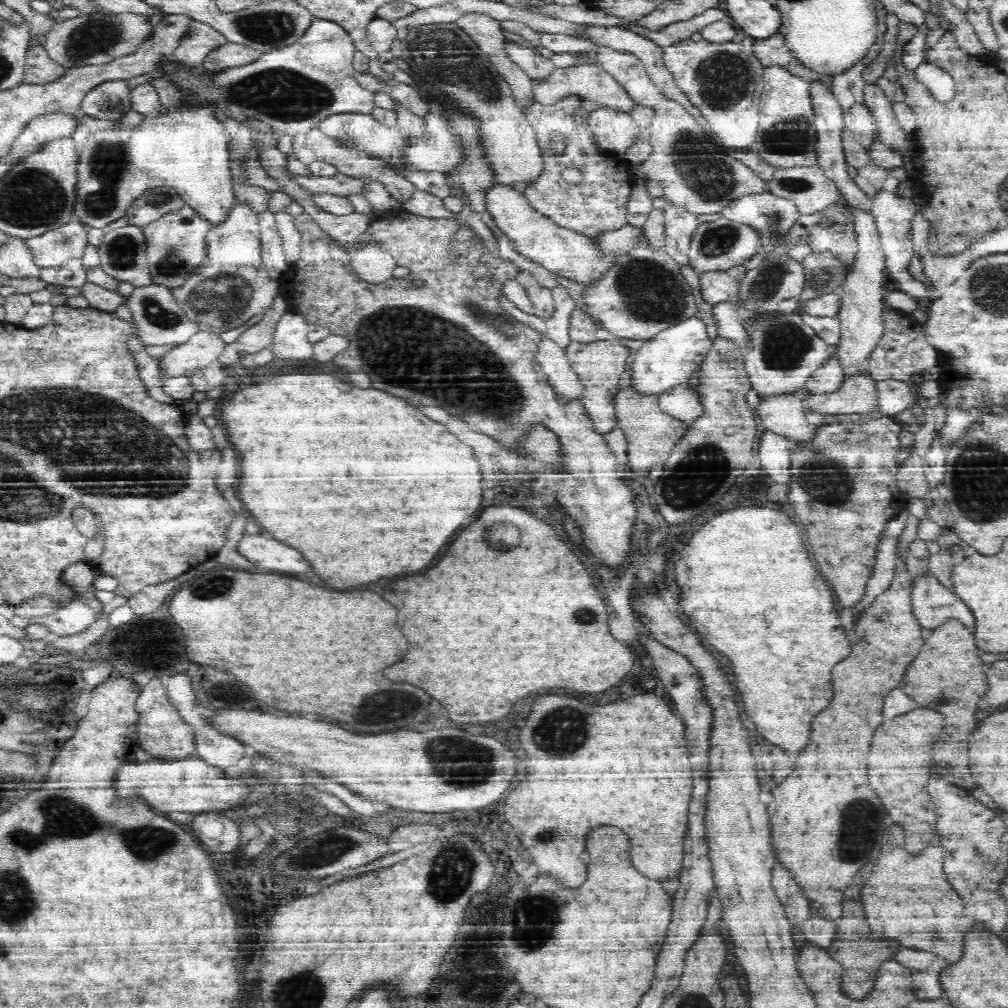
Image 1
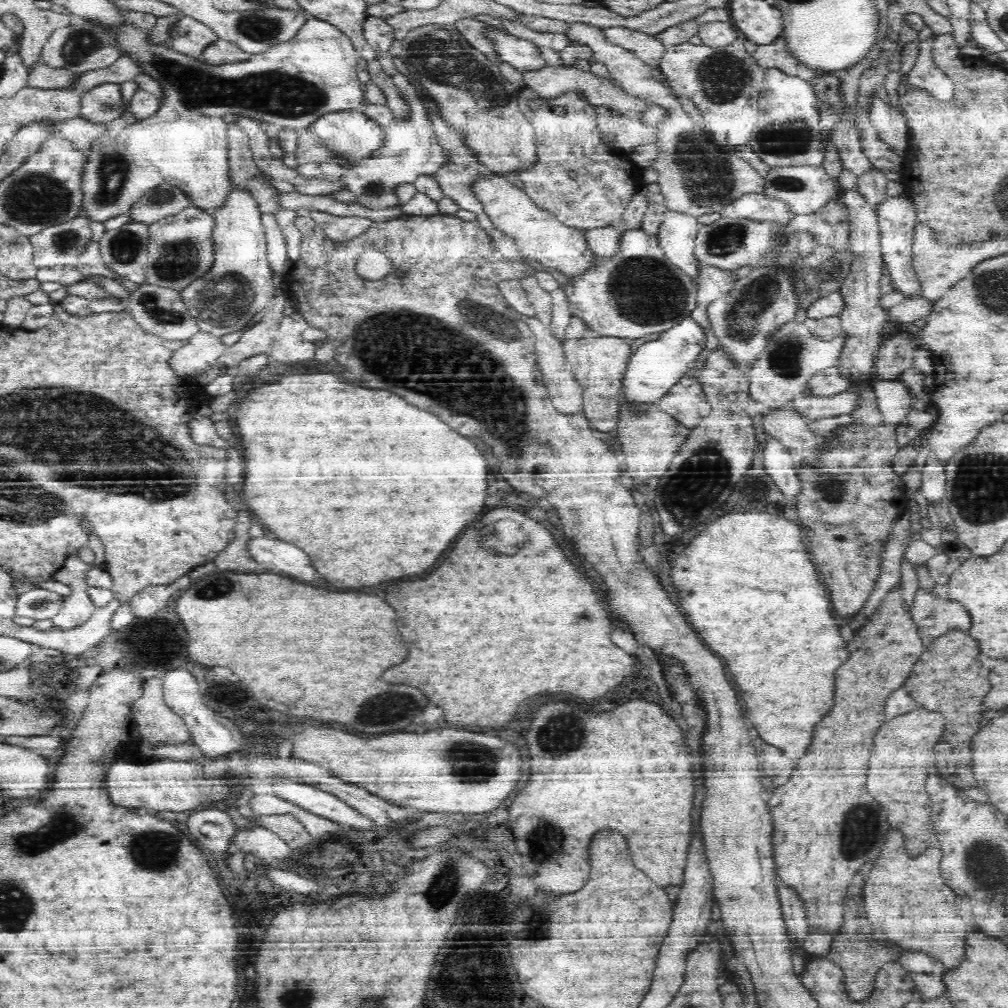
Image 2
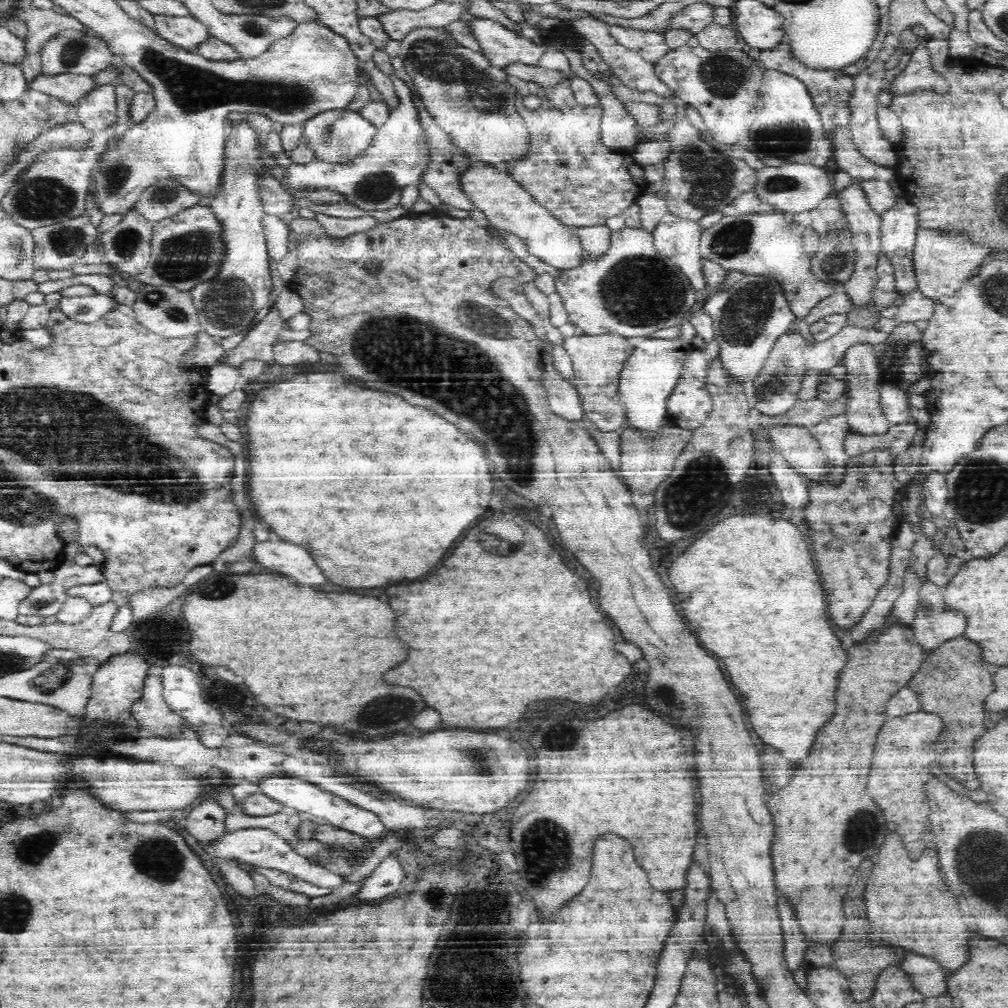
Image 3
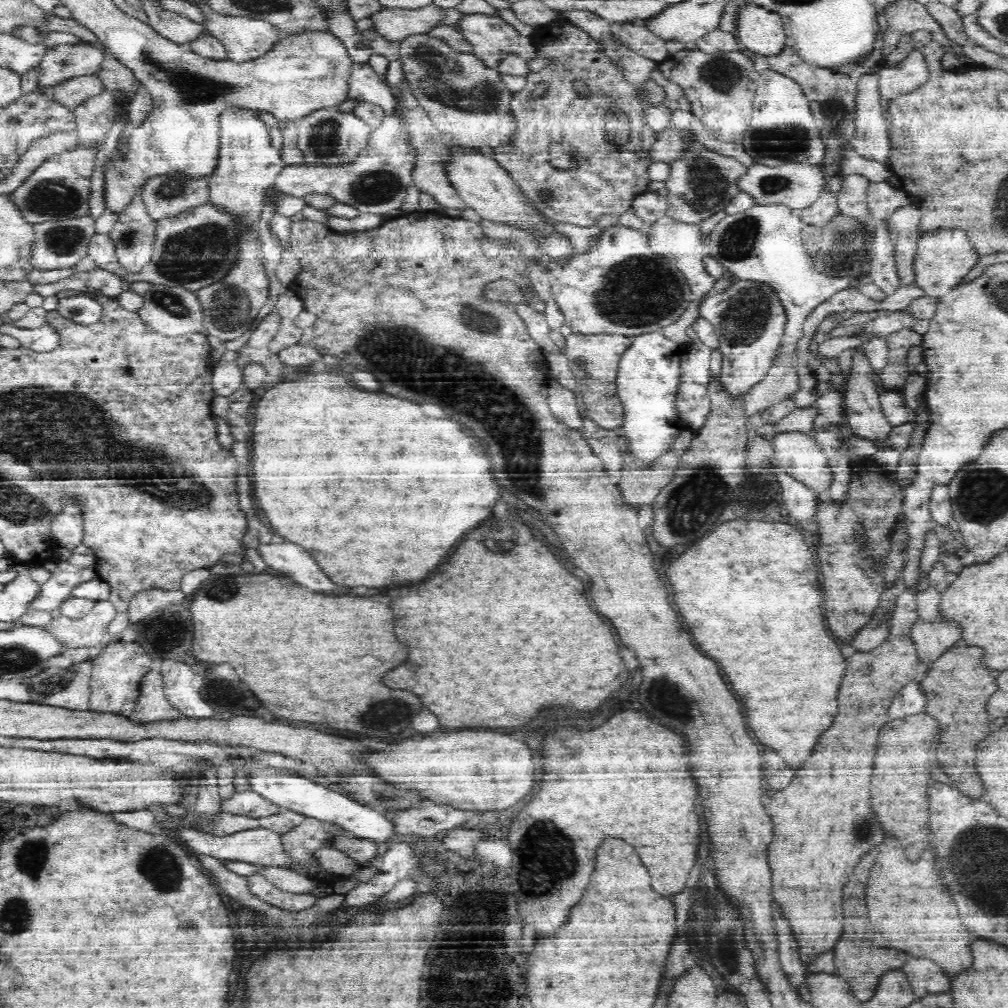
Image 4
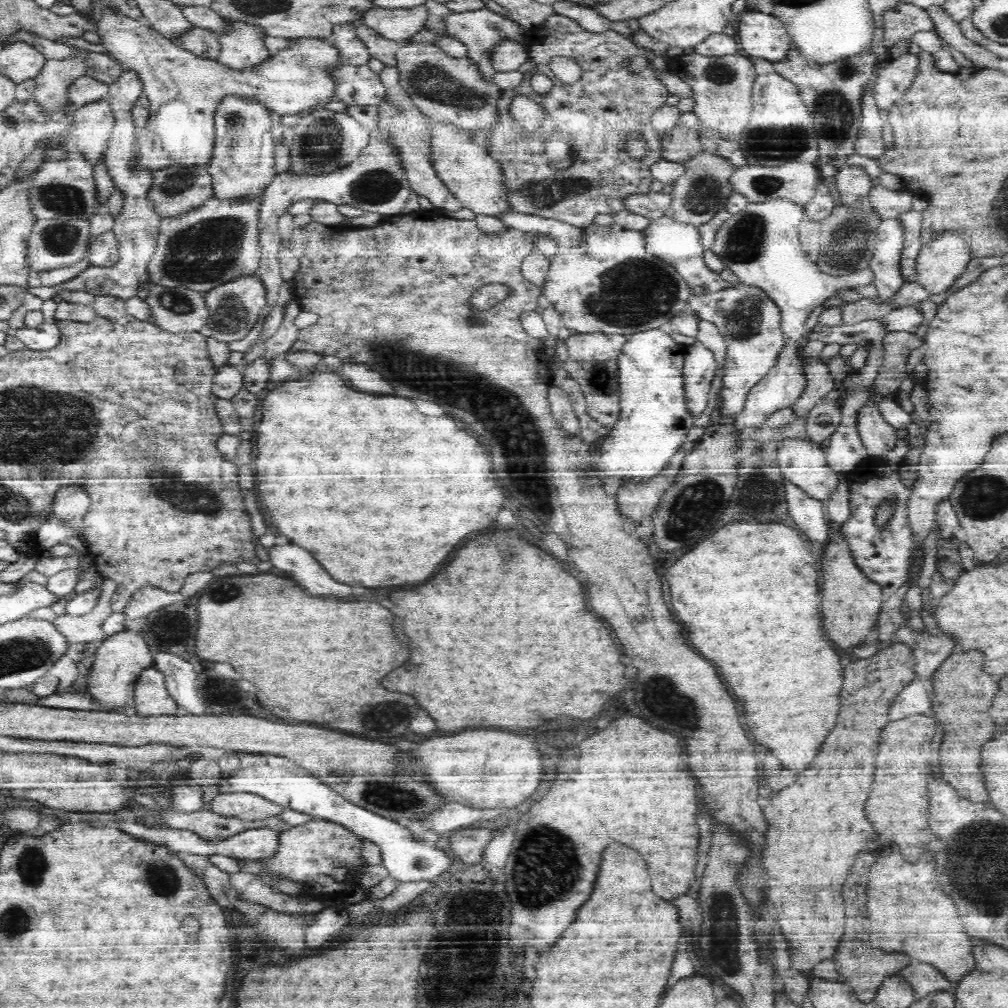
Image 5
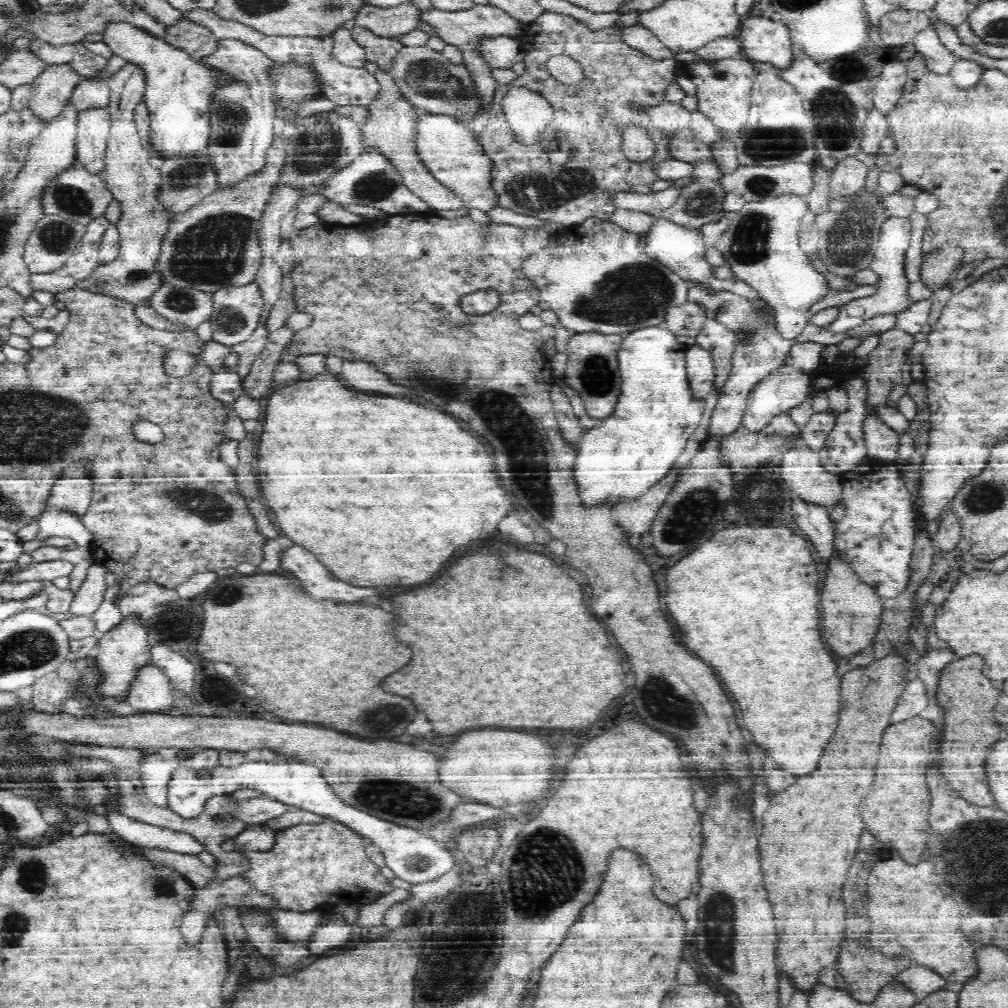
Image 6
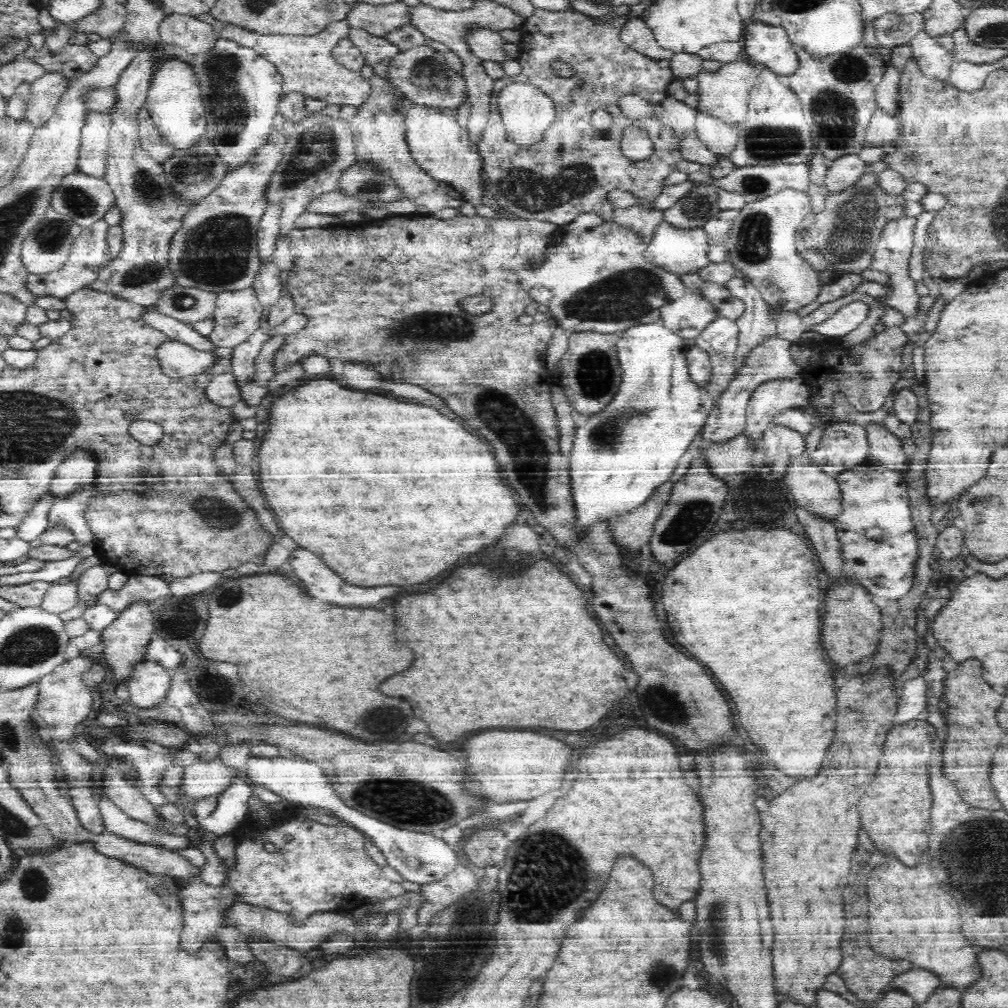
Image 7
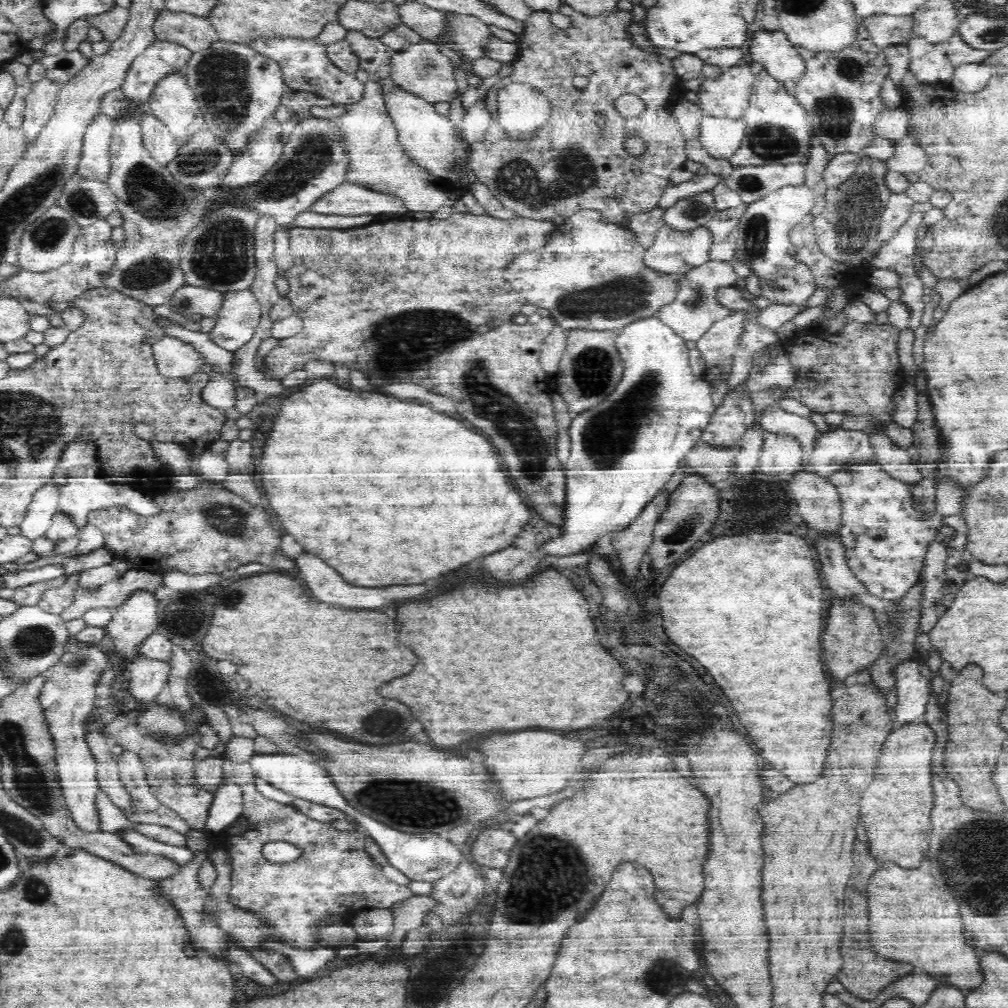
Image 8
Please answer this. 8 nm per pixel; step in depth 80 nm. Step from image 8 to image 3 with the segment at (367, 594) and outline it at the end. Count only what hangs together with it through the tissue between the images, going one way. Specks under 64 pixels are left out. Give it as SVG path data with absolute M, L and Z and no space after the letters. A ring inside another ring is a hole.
M280 540L280 542L256 541L252 546L252 552L255 561L262 564L264 569L270 568L278 574L292 576L292 578L296 578L296 582L302 582L308 586L326 584L324 574L314 564L310 554L296 544L290 544L284 540Z

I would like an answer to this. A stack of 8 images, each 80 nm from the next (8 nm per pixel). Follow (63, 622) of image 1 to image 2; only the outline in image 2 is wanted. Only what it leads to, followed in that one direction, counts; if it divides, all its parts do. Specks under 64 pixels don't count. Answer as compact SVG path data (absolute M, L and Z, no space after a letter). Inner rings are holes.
M74 556L74 558L70 558L64 563L63 569L58 572L58 580L65 584L66 588L68 588L68 594L64 597L63 602L60 604L58 608L58 614L55 614L50 619L50 623L52 623L52 628L58 630L72 630L82 625L85 625L90 617L94 614L94 610L96 610L95 602L90 598L88 592L88 574L90 571L96 568L92 563L86 562L85 560L81 560L79 557Z

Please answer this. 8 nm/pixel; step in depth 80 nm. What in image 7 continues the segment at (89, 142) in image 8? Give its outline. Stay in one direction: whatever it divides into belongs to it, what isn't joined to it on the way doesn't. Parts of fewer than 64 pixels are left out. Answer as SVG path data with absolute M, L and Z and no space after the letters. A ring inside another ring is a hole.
M87 111L82 120L80 148L78 150L77 170L94 177L104 177L107 160L109 130L111 127L109 111Z

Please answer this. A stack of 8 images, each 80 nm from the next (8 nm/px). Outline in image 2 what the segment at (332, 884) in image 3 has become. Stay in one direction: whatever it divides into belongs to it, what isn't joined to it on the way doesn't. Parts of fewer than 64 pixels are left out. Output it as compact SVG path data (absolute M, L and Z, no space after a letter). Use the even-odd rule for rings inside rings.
M262 826L252 827L246 831L239 830L230 852L238 848L244 853L253 851L262 867L277 867L278 862L285 862L294 854L294 850L278 835Z

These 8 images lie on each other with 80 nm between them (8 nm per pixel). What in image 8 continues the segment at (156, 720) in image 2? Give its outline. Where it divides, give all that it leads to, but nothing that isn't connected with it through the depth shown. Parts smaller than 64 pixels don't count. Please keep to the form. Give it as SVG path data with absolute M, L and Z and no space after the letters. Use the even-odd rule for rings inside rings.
M140 656L130 663L127 670L131 676L128 690L134 702L146 706L156 704L158 696L170 680L171 666Z

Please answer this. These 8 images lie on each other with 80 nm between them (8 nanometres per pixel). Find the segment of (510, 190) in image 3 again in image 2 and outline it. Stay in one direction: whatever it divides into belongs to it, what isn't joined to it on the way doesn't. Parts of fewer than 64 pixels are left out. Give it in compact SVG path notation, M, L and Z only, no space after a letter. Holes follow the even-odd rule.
M491 176L486 180L480 180L480 184L476 185L475 193L480 197L484 205L483 209L494 226L516 242L520 254L529 259L535 259L542 266L554 268L575 280L586 275L590 269L599 267L599 264L606 260L604 256L598 256L590 248L588 239L581 230L564 226L554 215L540 210L523 189L511 180Z

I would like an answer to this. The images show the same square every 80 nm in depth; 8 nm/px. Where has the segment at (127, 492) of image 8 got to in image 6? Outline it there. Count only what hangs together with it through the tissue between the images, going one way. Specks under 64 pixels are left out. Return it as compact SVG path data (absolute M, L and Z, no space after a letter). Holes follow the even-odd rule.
M50 507L37 520L36 539L40 546L49 545L50 538L70 538L78 546L89 546L92 533L85 529L80 518L66 512L58 512Z

